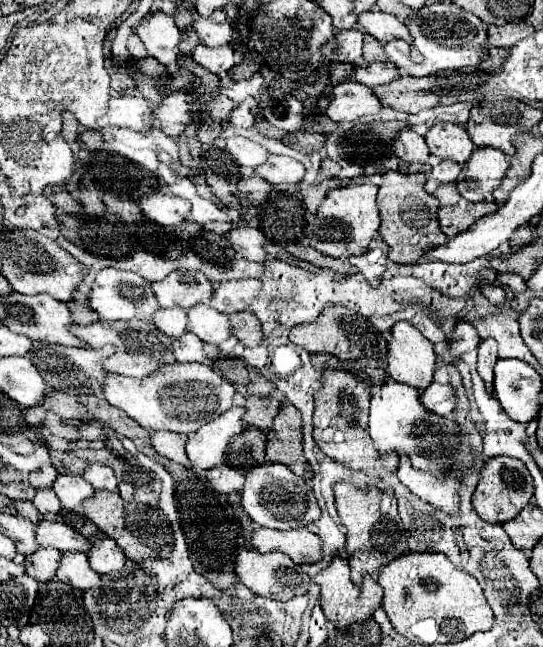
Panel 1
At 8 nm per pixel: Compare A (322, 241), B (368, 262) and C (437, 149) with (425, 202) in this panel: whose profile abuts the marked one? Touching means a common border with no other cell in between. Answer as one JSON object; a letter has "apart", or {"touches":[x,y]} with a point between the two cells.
{"A":{"touches":[378,211]},"B":{"touches":[385,244]},"C":"apart"}

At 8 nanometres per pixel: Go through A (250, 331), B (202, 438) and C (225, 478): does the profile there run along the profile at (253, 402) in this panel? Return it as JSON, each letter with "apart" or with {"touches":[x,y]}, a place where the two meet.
{"A":"apart","B":{"touches":[244,414]},"C":"apart"}

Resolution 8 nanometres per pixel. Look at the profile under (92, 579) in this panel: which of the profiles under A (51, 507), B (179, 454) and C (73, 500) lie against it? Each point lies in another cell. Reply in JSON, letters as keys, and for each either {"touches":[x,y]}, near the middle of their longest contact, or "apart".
{"A":"apart","B":"apart","C":"apart"}

